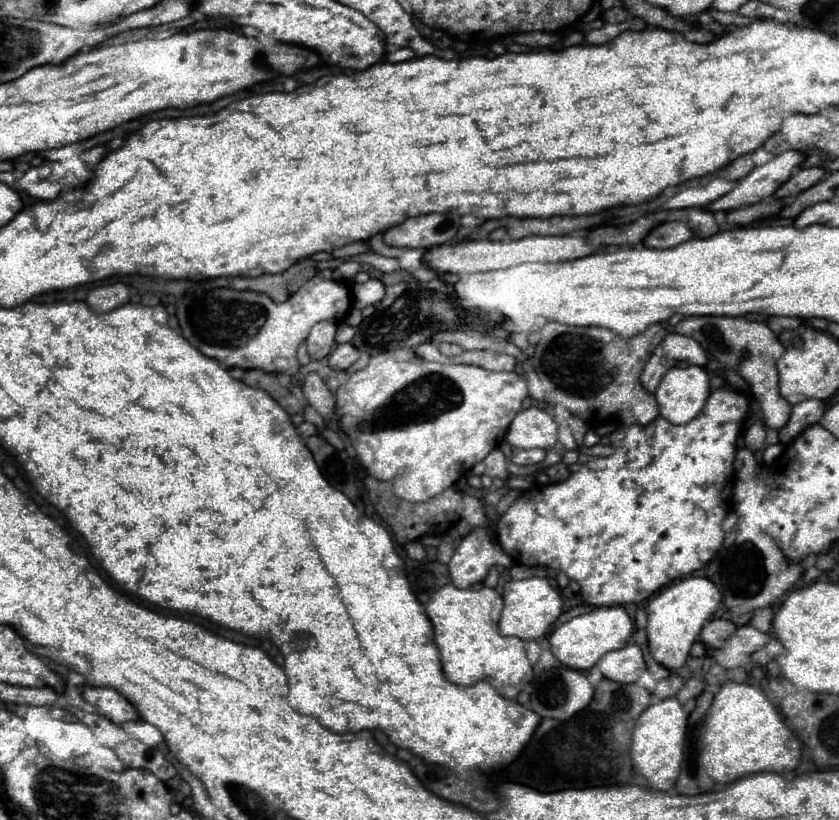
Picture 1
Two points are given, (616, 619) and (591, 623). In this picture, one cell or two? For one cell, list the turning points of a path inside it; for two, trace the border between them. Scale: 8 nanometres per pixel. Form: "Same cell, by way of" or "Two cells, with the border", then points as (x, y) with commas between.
Same cell, by way of (587, 619), (588, 624)

